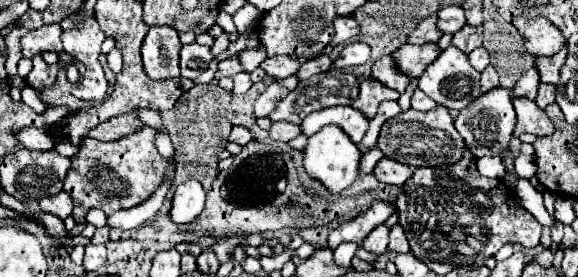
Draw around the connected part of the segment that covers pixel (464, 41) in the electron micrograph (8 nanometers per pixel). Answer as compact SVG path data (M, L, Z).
M464 25L460 31L454 33L454 39L452 39L452 45L458 47L460 51L464 53L470 53L474 51L476 47L482 45L482 39L484 39L484 27L472 27L472 25Z

